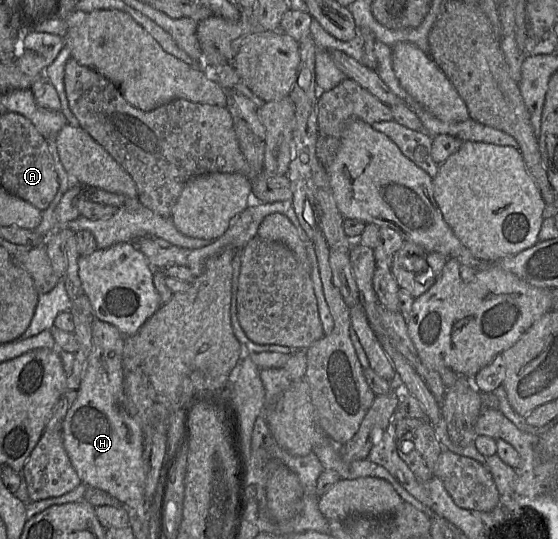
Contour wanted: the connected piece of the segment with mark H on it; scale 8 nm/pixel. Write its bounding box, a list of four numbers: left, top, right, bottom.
[62,319,145,517]

